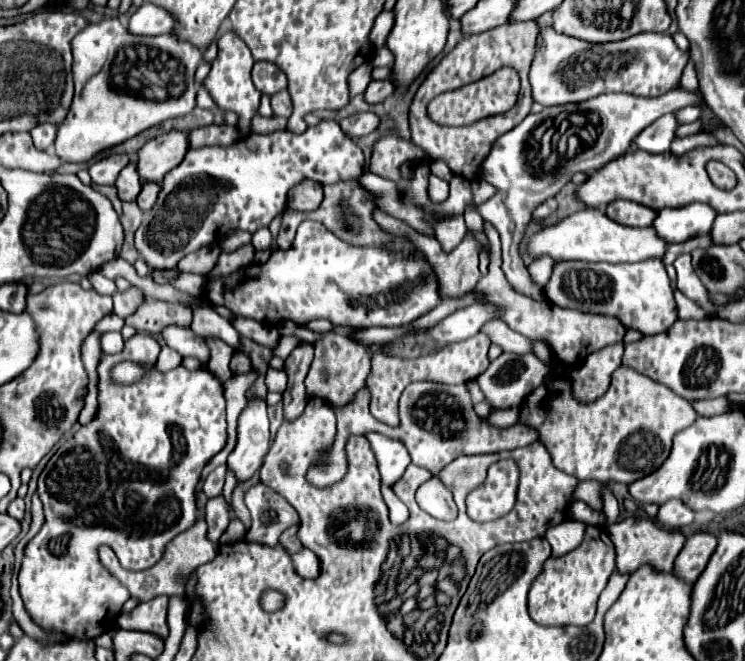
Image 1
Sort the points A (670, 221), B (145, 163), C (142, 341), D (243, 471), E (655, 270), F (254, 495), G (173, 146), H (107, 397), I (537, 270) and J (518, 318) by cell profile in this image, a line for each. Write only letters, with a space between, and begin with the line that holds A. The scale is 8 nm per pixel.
A
B G
C H
D
E
F
I
J

